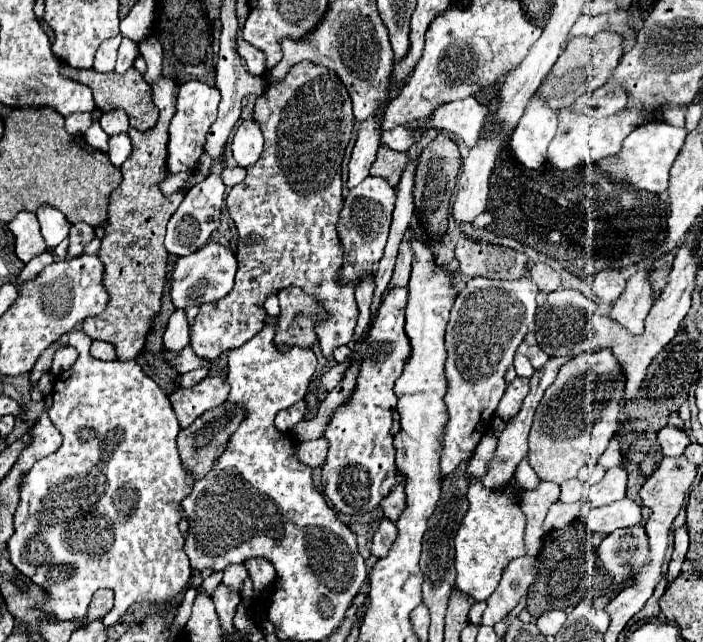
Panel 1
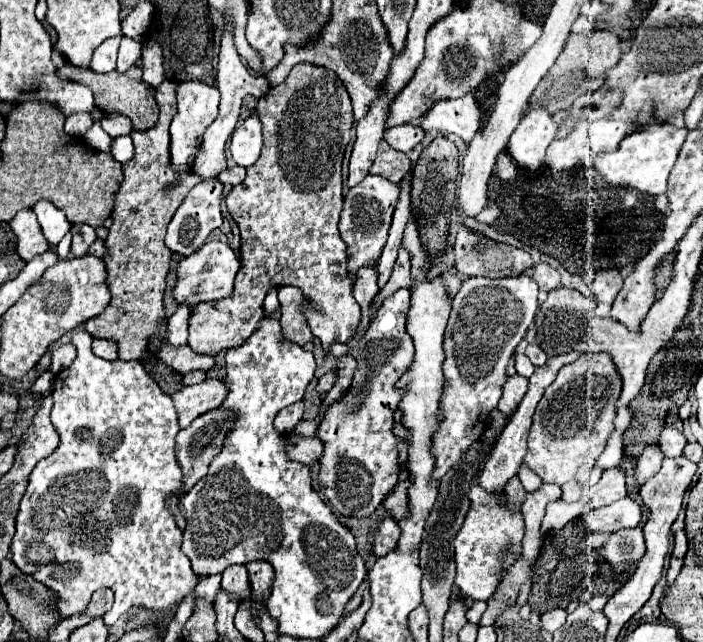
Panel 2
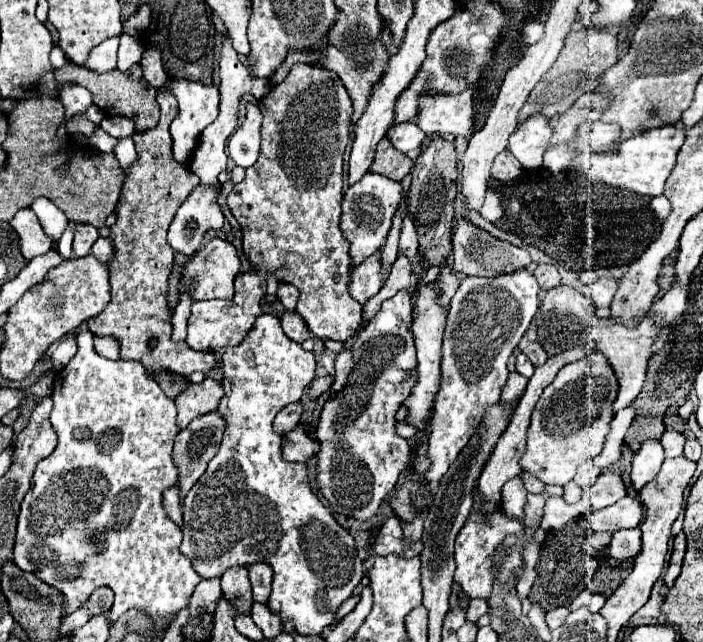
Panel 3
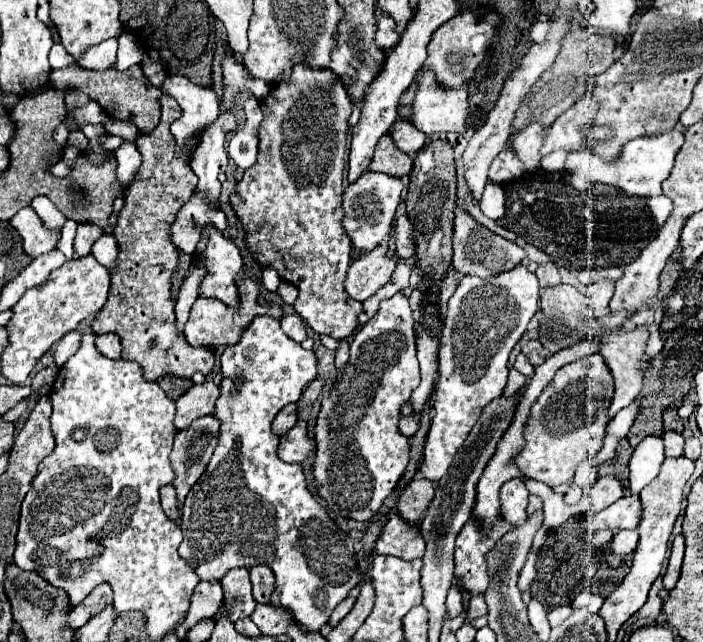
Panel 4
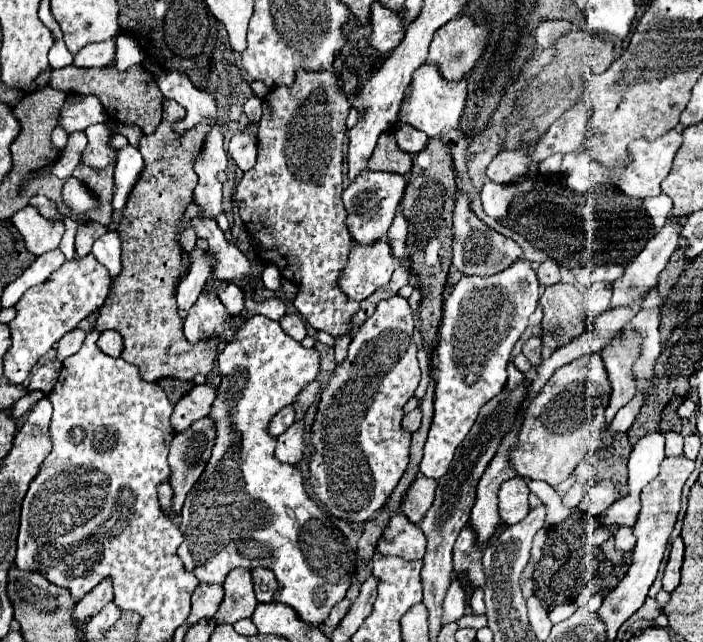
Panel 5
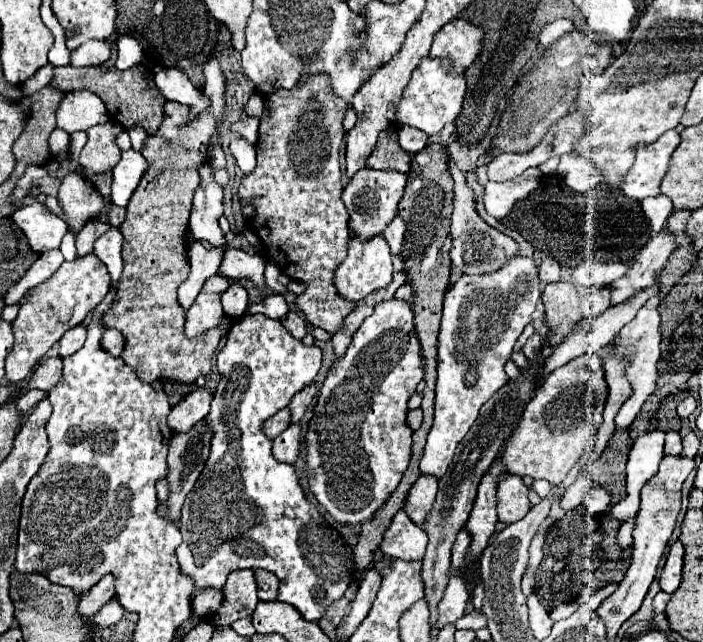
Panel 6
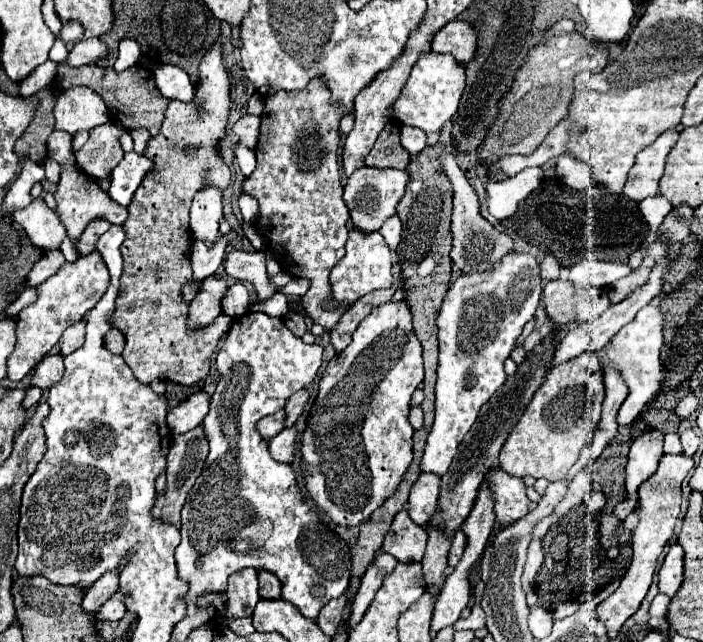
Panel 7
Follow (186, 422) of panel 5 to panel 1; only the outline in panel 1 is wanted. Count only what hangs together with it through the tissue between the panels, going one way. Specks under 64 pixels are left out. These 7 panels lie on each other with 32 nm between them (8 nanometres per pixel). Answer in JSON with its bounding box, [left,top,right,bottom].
[170,376,230,428]

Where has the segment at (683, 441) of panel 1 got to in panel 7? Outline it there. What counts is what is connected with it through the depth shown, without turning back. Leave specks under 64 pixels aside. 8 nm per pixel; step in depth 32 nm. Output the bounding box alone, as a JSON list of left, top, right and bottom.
[664,434,682,454]

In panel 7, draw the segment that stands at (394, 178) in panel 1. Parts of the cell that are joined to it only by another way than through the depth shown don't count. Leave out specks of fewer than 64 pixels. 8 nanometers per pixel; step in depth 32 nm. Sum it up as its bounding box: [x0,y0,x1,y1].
[366,120,410,170]

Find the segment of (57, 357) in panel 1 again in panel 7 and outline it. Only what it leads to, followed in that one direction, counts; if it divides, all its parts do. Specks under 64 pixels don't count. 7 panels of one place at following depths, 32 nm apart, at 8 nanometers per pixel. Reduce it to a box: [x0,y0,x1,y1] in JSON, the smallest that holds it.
[60,320,86,356]

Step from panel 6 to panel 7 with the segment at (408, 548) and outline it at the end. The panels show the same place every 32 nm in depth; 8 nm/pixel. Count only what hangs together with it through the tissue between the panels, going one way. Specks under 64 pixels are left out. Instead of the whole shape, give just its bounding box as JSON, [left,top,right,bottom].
[382,510,428,562]

